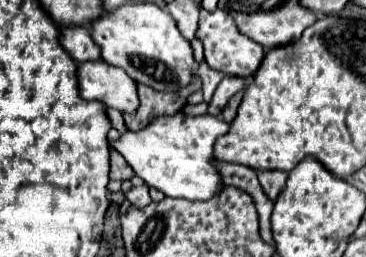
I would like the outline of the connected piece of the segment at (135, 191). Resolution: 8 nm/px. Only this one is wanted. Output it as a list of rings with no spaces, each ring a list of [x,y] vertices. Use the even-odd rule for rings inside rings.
[[[132,187],[128,193],[126,193],[126,199],[134,205],[134,207],[146,207],[152,199],[150,199],[150,193],[148,193],[148,187]]]

